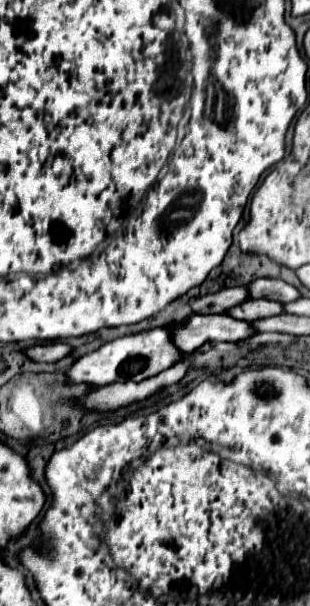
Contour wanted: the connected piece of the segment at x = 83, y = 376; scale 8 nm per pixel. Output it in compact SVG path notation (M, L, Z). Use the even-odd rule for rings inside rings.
M153 328L153 330L139 332L139 334L117 338L117 340L111 340L111 342L99 346L97 350L75 360L63 374L65 374L67 384L103 386L103 384L117 382L117 380L141 382L149 376L155 376L155 372L161 372L161 370L177 364L179 358L181 358L181 350L177 350L177 348L173 348L173 344L169 344L169 334L165 332L165 328Z

